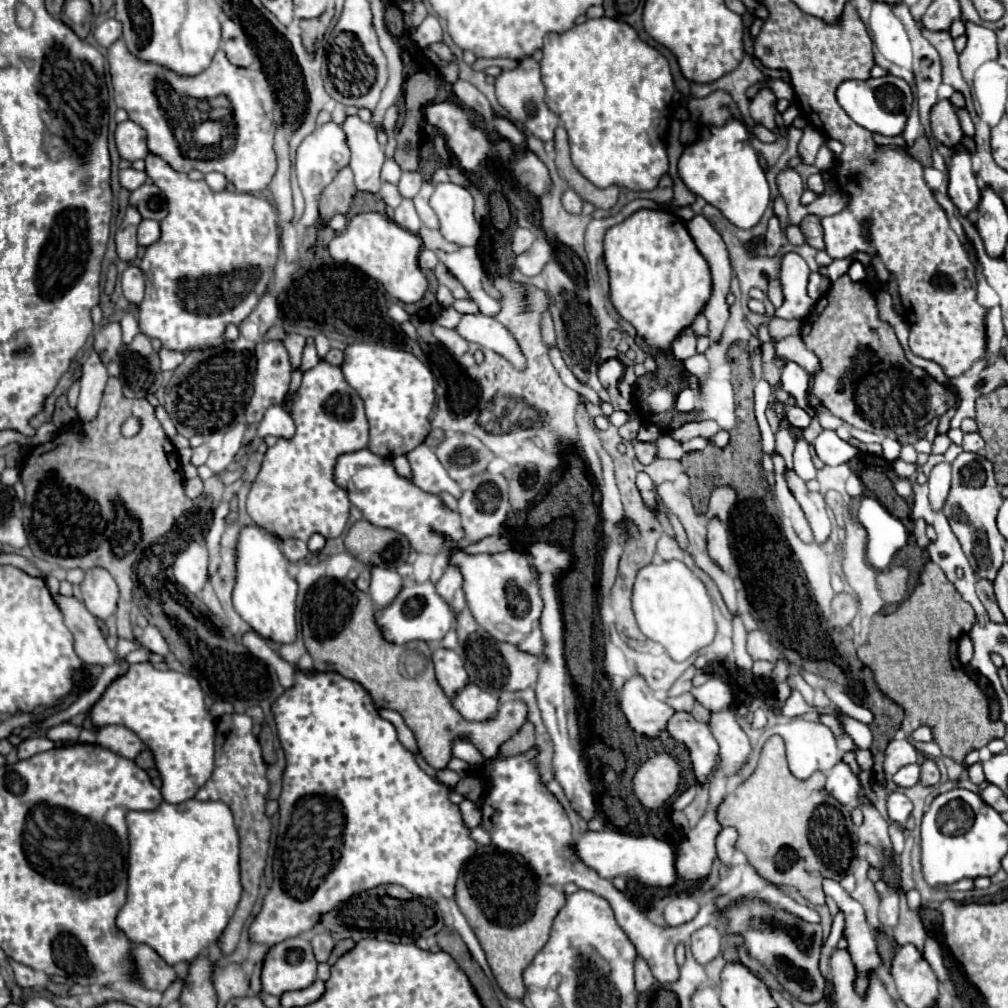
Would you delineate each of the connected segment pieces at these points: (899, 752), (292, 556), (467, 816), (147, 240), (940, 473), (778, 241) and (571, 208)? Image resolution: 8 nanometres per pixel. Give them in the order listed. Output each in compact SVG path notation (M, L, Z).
M891 740L885 750L885 774L893 776L901 766L917 762L917 750L909 740Z
M285 540L283 542L283 552L291 562L301 562L309 554L307 544L301 542L301 540Z
M463 800L459 804L461 808L461 814L463 814L463 822L469 826L469 828L475 828L481 824L481 812L477 808L477 804L473 804L471 800Z
M143 220L137 230L137 238L141 246L149 246L159 240L159 222L157 220Z
M947 462L937 464L931 470L927 484L929 484L929 500L931 500L933 508L941 510L945 496L949 494L949 486L951 486L951 466Z
M773 216L773 218L769 220L769 228L767 228L767 234L765 234L767 256L769 256L769 258L777 256L777 252L779 252L781 246L783 246L783 242L785 242L785 236L783 236L783 232L781 232L781 228L779 228L779 220L777 220L777 216Z
M567 190L563 194L563 206L567 212L571 214L581 214L581 206L583 206L583 200L573 192L573 190Z

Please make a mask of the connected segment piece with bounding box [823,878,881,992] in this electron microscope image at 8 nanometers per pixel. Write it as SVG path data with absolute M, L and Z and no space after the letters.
M825 878L823 890L827 896L831 896L839 910L845 914L845 930L843 936L849 942L849 954L853 956L853 962L857 964L857 992L865 992L867 984L867 972L877 970L881 964L881 958L877 954L877 942L873 938L873 932L865 920L865 912L857 900L853 900L843 886L837 880Z

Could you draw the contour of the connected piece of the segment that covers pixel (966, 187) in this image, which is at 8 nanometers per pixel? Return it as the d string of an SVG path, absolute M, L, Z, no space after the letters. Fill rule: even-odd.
M955 146L953 154L947 162L949 170L949 196L953 204L959 208L961 214L969 214L981 196L981 190L977 186L973 168L971 168L971 156L963 146Z

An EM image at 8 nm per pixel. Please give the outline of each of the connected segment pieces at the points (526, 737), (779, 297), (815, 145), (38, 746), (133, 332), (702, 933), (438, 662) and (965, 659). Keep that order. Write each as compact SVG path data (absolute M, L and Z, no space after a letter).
M525 721L521 730L505 742L499 749L499 758L505 758L508 756L523 753L530 749L535 743L535 729L533 724L529 721Z
M771 280L767 296L769 296L769 300L771 300L771 304L775 308L779 308L783 304L783 290L781 290L781 282L779 280Z
M807 126L805 134L803 134L801 142L799 142L799 156L801 156L801 160L805 164L815 164L815 156L817 156L817 150L819 150L821 142L823 142L821 132L817 128L813 128L813 126Z
M37 736L37 738L23 740L23 744L17 748L17 752L19 752L19 758L31 758L31 756L45 752L45 750L51 750L51 748L55 748L55 742L51 742L45 736Z
M123 314L123 318L121 318L121 330L123 330L123 342L125 344L129 344L137 334L139 334L139 324L137 324L137 320L135 320L135 316L133 314Z
M713 928L697 930L691 936L691 952L699 964L709 964L721 952L719 930L713 930Z
M445 648L433 650L433 664L437 680L449 698L455 698L455 694L469 684L463 660L455 650L445 650Z
M963 634L959 640L959 660L963 664L969 664L973 658L973 642L969 638L969 634Z

